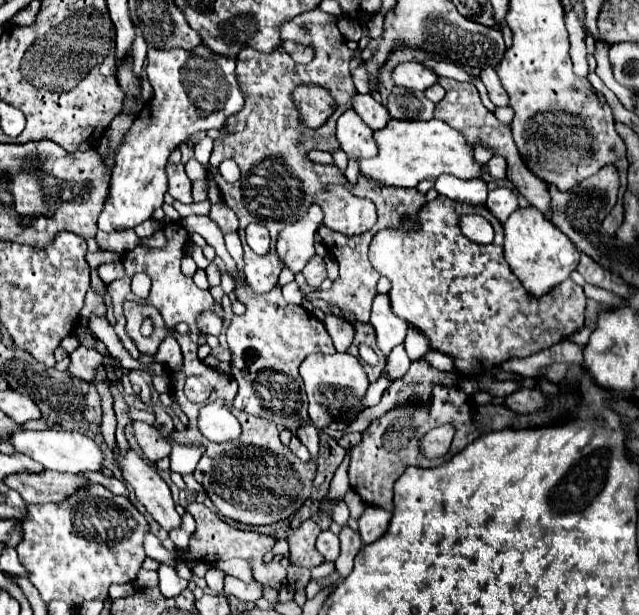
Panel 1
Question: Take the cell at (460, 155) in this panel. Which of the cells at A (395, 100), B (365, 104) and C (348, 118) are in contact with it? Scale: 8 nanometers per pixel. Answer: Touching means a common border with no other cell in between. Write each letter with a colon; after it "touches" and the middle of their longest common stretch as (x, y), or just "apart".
A: touches (411, 120)
B: touches (384, 126)
C: touches (376, 148)

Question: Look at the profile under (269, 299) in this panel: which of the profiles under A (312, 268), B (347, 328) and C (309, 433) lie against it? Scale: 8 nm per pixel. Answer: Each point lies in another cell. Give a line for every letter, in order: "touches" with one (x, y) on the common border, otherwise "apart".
A: apart
B: touches (330, 336)
C: touches (301, 425)

